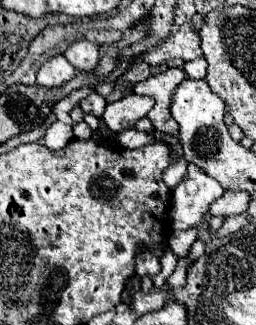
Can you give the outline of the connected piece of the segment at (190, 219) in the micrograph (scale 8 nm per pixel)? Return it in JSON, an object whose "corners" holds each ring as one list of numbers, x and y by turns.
{"corners":[[195,164,187,166,187,176,173,190,169,220,173,230,189,230,203,220,209,204,223,194,223,188]]}

